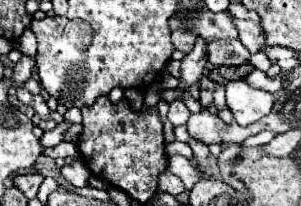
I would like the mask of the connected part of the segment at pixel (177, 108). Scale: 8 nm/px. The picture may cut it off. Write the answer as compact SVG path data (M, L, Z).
M176 99L176 101L172 101L172 103L170 103L168 119L172 121L172 125L174 125L174 127L184 125L184 123L188 121L188 117L190 117L190 111L188 111L188 107L182 103L182 99Z

